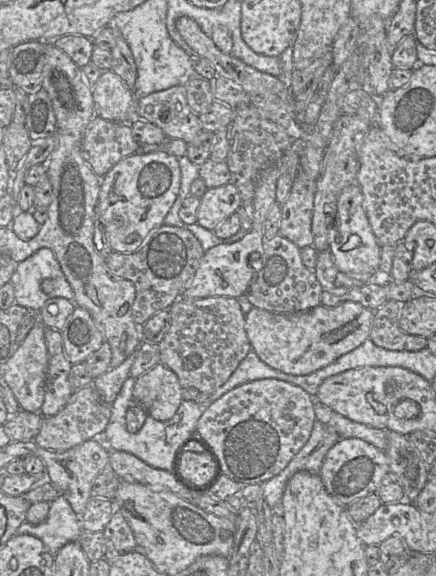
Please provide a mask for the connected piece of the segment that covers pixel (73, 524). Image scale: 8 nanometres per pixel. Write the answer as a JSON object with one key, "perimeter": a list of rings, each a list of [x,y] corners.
{"perimeter":[[[60,494],[50,503],[49,513],[44,522],[34,525],[25,521],[17,529],[17,534],[35,536],[55,555],[67,543],[79,541],[83,531],[80,516]]]}

